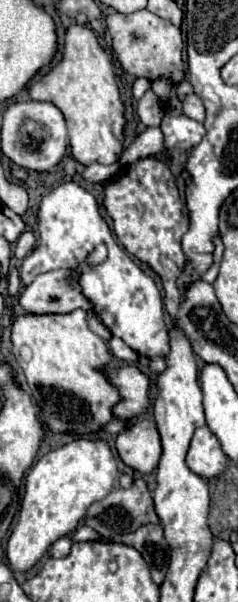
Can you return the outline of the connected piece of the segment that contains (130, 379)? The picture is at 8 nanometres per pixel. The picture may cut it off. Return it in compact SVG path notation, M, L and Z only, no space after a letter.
M134 366L108 368L106 374L122 396L120 404L114 406L114 416L116 418L142 416L144 410L150 406L150 398L148 398L150 382L148 382L148 378Z

